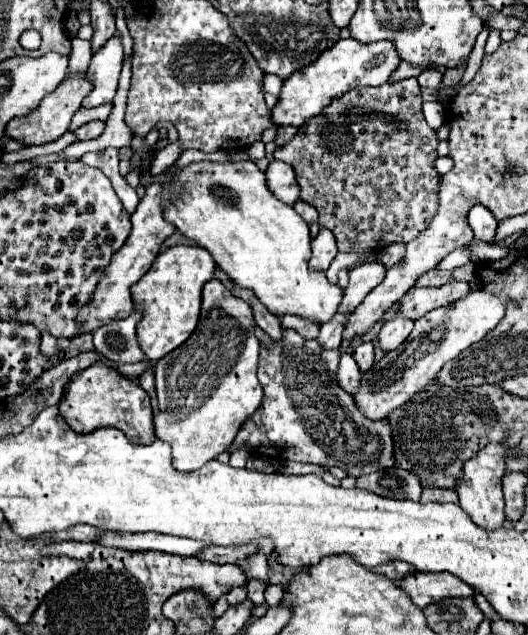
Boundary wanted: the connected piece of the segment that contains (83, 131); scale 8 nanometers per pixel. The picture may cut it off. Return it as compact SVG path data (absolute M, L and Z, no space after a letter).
M89 122L89 124L83 124L81 128L77 128L75 136L77 136L77 142L81 142L81 140L93 140L93 138L101 136L103 130L105 130L103 122Z

